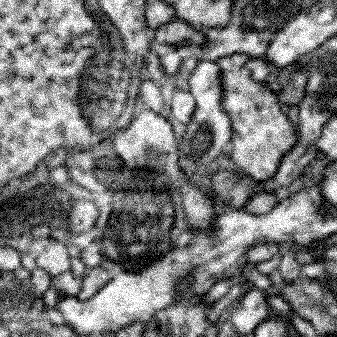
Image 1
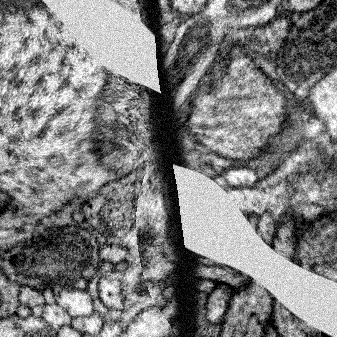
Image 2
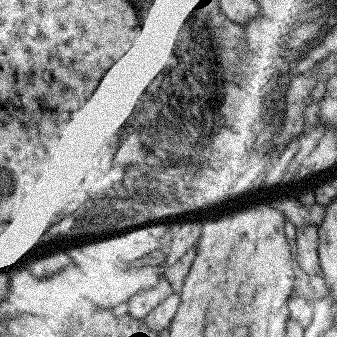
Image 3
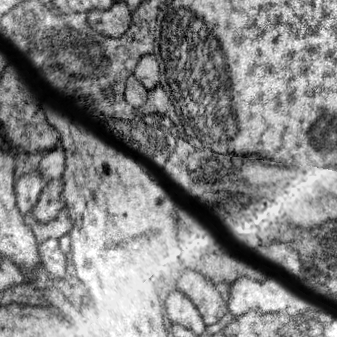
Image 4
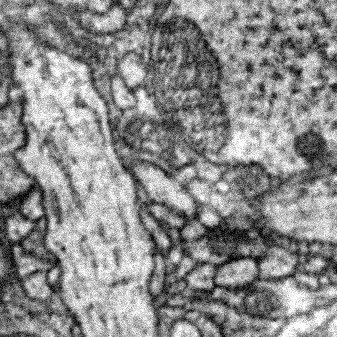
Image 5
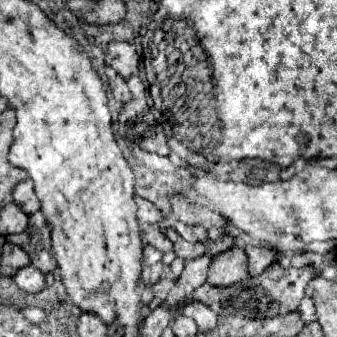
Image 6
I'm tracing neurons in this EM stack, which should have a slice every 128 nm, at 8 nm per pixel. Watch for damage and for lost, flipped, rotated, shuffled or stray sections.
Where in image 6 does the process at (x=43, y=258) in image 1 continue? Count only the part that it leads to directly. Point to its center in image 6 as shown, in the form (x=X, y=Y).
(x=231, y=267)

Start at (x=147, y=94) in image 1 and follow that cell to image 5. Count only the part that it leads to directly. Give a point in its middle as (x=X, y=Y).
(x=131, y=70)

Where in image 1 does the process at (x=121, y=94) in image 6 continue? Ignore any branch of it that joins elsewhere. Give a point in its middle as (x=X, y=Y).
(x=183, y=106)

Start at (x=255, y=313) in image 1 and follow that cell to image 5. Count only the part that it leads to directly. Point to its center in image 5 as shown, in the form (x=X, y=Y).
(x=35, y=288)

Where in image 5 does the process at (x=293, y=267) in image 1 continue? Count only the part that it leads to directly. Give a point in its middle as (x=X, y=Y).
(x=16, y=227)

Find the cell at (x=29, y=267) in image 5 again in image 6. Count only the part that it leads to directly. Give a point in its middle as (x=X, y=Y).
(x=13, y=258)

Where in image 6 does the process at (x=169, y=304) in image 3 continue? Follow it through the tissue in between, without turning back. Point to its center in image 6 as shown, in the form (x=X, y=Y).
(x=184, y=329)

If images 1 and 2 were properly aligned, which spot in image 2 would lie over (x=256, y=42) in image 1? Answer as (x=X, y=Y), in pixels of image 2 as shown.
(x=259, y=10)

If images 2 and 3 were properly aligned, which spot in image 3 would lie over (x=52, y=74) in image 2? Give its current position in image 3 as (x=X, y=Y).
(x=52, y=52)

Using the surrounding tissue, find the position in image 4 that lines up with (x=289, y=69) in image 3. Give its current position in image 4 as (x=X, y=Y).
(x=94, y=78)

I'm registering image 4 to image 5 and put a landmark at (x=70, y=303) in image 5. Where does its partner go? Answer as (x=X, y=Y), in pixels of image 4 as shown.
(x=79, y=266)

